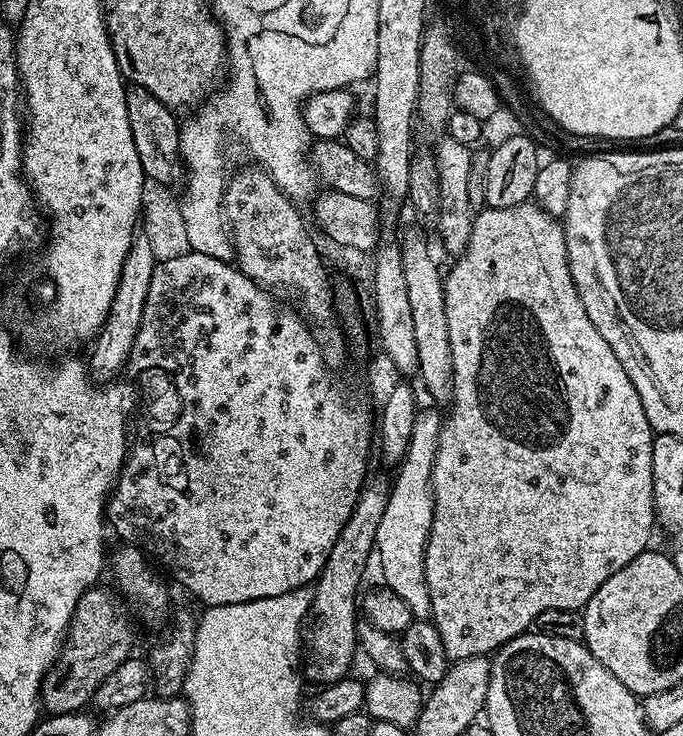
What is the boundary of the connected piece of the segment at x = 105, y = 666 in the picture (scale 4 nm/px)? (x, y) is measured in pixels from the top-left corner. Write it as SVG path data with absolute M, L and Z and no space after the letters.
M100 587L89 588L74 606L71 625L60 646L60 655L50 666L40 687L40 703L45 713L57 716L87 709L98 686L102 686L108 675L133 655L132 643L136 640L136 632L124 613L125 605L115 591L107 592Z

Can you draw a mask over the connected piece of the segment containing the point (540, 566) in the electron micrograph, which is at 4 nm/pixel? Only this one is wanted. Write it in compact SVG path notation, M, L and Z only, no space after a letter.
M536 203L519 204L518 206L506 206L505 208L485 207L484 212L474 216L472 220L472 233L470 242L461 256L455 257L452 269L447 269L444 276L444 302L446 306L446 326L450 330L450 358L452 359L452 394L450 403L447 405L448 417L444 420L444 425L438 428L436 437L436 452L430 458L432 465L432 525L426 544L426 554L424 555L424 585L430 590L430 598L427 602L432 607L431 621L435 624L438 634L442 634L442 646L446 646L446 654L449 661L455 662L474 658L475 656L488 656L495 653L506 642L510 642L516 636L521 636L529 631L536 624L538 614L546 610L570 610L571 612L583 610L590 602L590 598L622 566L634 562L638 554L649 551L652 540L652 524L657 523L656 507L654 506L654 486L652 485L652 463L650 454L652 453L652 437L654 435L650 422L646 418L646 410L642 410L642 398L638 398L638 390L634 390L634 382L630 382L630 374L622 370L622 362L618 362L618 354L610 350L610 342L598 334L598 326L590 322L590 314L586 314L586 306L582 306L582 298L578 298L578 290L574 286L574 278L570 274L568 265L568 255L566 254L566 238L564 237L564 225L559 219L546 210L539 208Z

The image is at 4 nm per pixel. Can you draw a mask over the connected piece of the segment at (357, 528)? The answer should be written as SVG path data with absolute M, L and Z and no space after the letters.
M369 475L364 482L364 489L360 491L358 502L346 522L342 526L342 534L338 534L338 542L334 542L334 550L330 550L330 558L326 558L326 566L320 571L320 575L314 581L311 589L312 610L310 619L306 624L306 631L302 636L302 648L306 653L306 668L312 671L312 676L317 680L317 685L323 686L332 684L335 680L343 680L349 675L348 667L352 664L356 652L358 656L358 637L356 626L358 623L358 592L356 587L360 584L360 579L364 576L364 571L368 568L368 559L374 556L376 546L376 535L378 526L384 521L388 499L392 493L393 481L384 476Z

